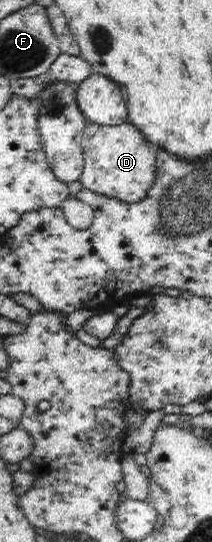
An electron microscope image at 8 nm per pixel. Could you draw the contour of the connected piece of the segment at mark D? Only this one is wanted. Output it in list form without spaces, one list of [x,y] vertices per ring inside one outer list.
[[[88,122],[81,145],[84,166],[79,180],[83,188],[128,203],[146,198],[156,174],[157,148],[150,146],[141,130],[131,122],[116,126]]]

